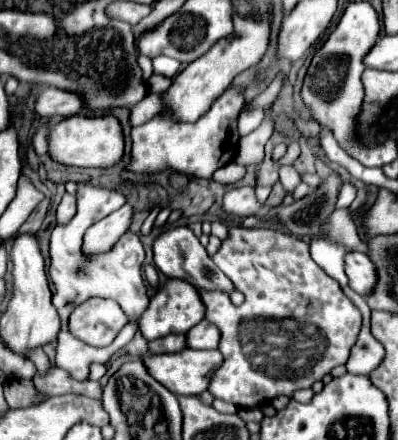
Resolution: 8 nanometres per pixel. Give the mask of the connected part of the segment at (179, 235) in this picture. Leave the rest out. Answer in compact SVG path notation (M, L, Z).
M187 226L167 228L155 238L155 242L153 242L153 262L155 262L155 268L161 270L167 278L179 278L179 280L191 282L197 288L205 288L205 290L213 290L213 288L227 290L231 294L231 298L235 294L229 278L211 262L209 254L205 252L205 248L199 242L199 238Z

